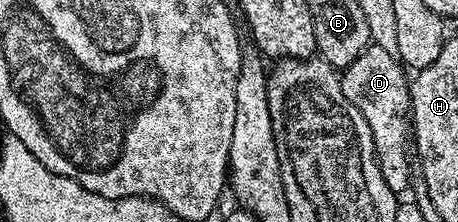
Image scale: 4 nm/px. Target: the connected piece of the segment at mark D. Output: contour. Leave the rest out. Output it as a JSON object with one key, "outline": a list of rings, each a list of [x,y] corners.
{"outline":[[[371,43],[348,68],[343,69],[340,76],[342,94],[358,106],[362,118],[366,118],[366,126],[370,126],[382,179],[397,194],[407,193],[414,179],[414,160],[410,155],[410,80],[404,75],[406,69],[393,53]]]}

